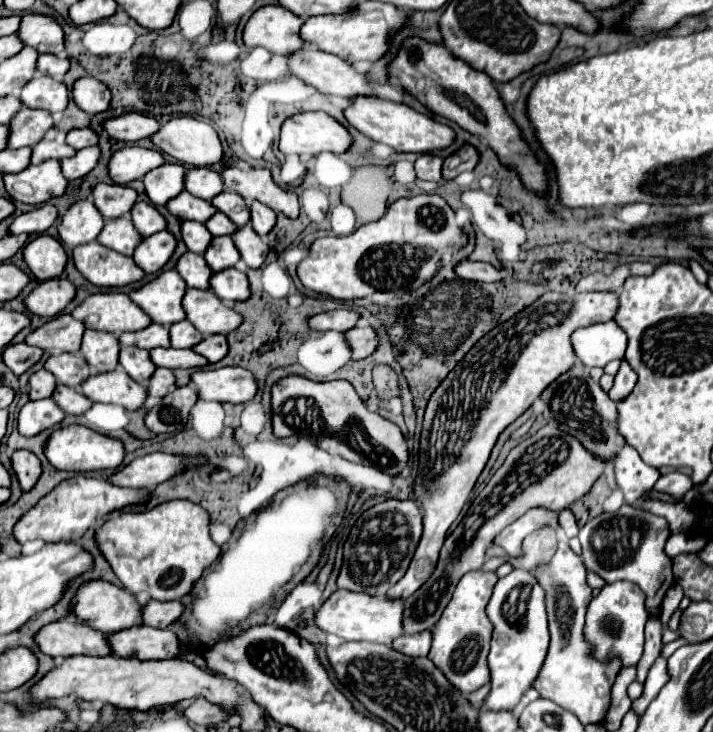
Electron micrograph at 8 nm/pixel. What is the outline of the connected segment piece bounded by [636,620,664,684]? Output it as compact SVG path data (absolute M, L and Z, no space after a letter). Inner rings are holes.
M648 620L646 626L646 646L644 646L644 656L637 664L636 680L644 684L649 669L658 660L660 650L662 650L662 624L658 620Z

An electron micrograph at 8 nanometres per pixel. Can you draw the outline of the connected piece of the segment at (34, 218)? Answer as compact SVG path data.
M42 204L40 208L20 214L10 224L10 234L42 234L46 232L58 216L58 210L52 204Z

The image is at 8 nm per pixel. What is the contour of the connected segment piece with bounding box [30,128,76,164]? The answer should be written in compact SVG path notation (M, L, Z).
M50 129L36 146L32 146L32 156L30 164L40 164L44 160L62 160L68 156L74 156L76 150L70 148L65 141L66 132Z

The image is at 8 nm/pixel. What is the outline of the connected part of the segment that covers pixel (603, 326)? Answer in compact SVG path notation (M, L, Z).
M616 320L590 324L572 334L572 348L586 366L604 368L610 360L622 360L628 336Z

